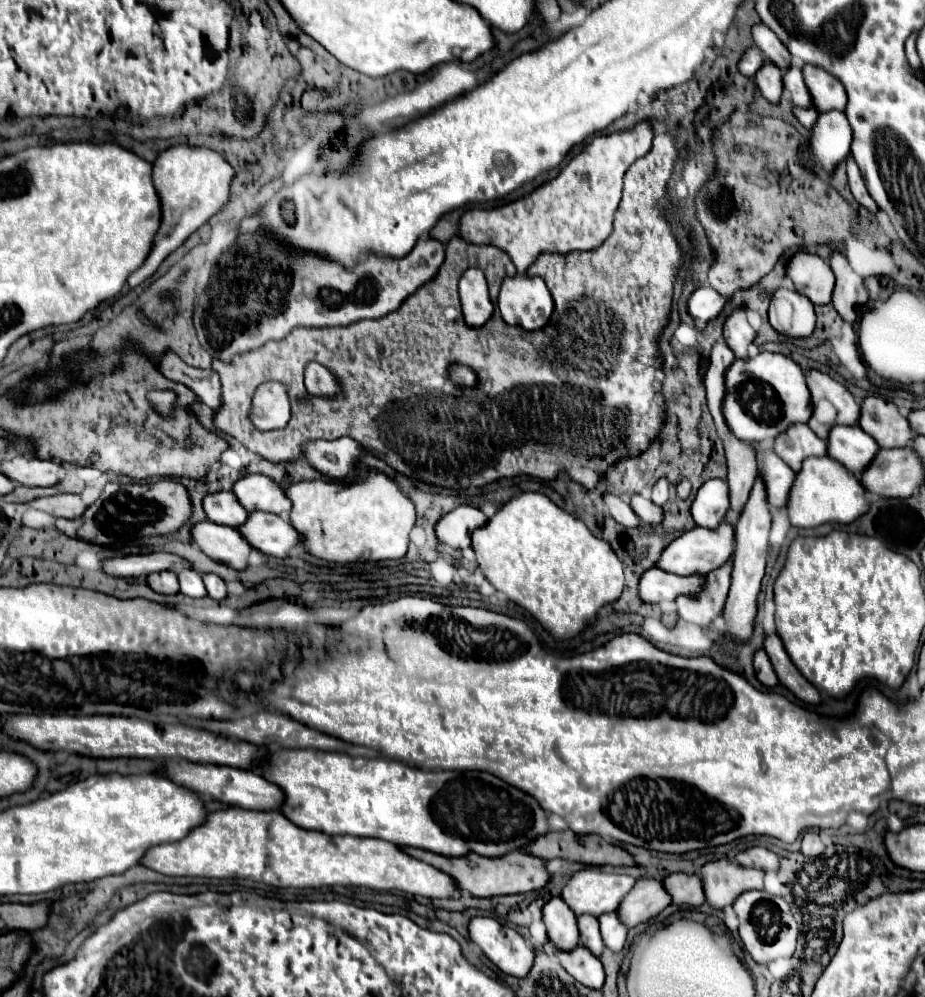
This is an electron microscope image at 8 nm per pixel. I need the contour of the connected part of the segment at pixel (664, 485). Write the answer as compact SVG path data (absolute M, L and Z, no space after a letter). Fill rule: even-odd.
M660 480L654 488L652 488L652 502L656 506L663 506L668 500L668 480Z

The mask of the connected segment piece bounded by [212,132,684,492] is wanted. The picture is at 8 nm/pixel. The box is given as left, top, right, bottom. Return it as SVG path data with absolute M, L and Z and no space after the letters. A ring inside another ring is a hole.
M666 132L656 134L652 150L644 158L636 160L624 176L624 194L616 210L610 238L588 252L540 254L538 262L526 270L528 276L540 276L554 298L554 316L544 330L526 332L522 328L508 326L502 318L492 318L482 328L470 328L464 324L458 298L458 280L462 272L470 266L480 268L486 274L490 298L496 304L502 280L506 276L514 276L516 268L502 250L494 246L468 244L454 236L446 244L446 260L440 266L440 272L426 282L424 288L412 294L396 312L380 320L360 320L342 328L296 328L282 340L270 340L256 350L234 356L232 362L214 358L212 364L220 364L220 368L224 368L224 406L216 412L216 428L238 438L248 450L270 462L294 462L304 458L302 446L310 440L336 440L350 436L370 454L382 458L398 474L430 486L448 490L466 490L470 486L482 488L500 478L524 474L550 482L558 476L558 472L566 472L572 482L578 482L584 490L592 492L606 476L608 468L612 468L618 460L640 456L644 452L642 440L648 440L650 444L656 438L654 430L648 432L648 436L642 432L640 438L640 416L660 420L662 406L656 406L648 398L650 392L646 392L646 388L648 382L654 384L656 372L664 362L658 342L670 322L674 282L684 264L682 248L678 246L666 218L666 212L672 208L668 182L672 178L676 158L678 148L674 138ZM450 306L456 308L454 316L448 310ZM554 344L566 344L566 360L562 360L560 350L556 350ZM308 362L318 362L336 374L340 392L330 398L308 396L304 388L304 368ZM452 362L462 362L478 372L478 386L470 390L456 388L446 376L446 366ZM426 378L434 384L422 384ZM268 380L288 386L292 418L282 432L262 432L250 422L252 396L256 388ZM406 382L410 388L404 388Z

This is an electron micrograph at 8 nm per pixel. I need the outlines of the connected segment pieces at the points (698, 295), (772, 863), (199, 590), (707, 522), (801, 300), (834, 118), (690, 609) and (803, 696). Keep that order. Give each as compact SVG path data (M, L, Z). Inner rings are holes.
M702 286L696 292L692 292L688 300L688 310L692 318L696 320L696 324L702 328L708 320L714 320L716 316L720 316L726 304L728 304L726 296L720 296L710 286Z
M754 846L754 848L748 848L744 852L738 852L736 862L744 868L760 868L764 872L776 872L780 866L778 856L762 846Z
M182 570L178 574L178 582L180 582L180 592L182 594L186 594L190 598L204 598L206 596L202 576L196 570Z
M708 480L698 490L694 502L692 502L692 516L698 526L704 528L716 528L726 518L726 512L730 508L730 496L728 496L728 484L724 480Z
M778 288L774 292L768 314L772 328L784 336L808 338L816 326L814 304L790 288Z
M838 110L822 112L816 126L812 128L812 138L800 156L810 168L824 168L824 172L830 174L834 166L848 156L850 144L852 128L846 114Z
M726 564L724 568L720 568L718 572L714 572L714 576L708 576L708 586L702 590L700 598L692 600L692 598L684 598L678 596L676 606L678 606L678 616L686 622L698 624L698 626L708 626L720 612L730 588L730 574L732 564ZM716 586L716 588L714 588Z
M778 636L768 638L764 642L764 650L766 650L782 686L786 686L796 698L800 698L806 704L818 706L822 702L820 692L812 684L808 684L808 680L804 680L804 676L800 676L800 672L794 668L794 664L790 662L790 658L782 646L782 640Z

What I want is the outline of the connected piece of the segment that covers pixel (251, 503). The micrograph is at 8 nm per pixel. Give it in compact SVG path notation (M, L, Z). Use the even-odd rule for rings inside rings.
M250 474L238 480L232 486L232 492L248 512L262 510L278 516L288 516L292 508L292 502L286 498L284 490L262 474Z

